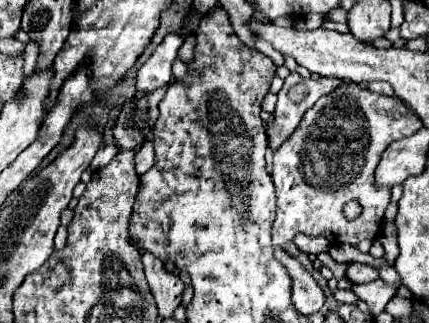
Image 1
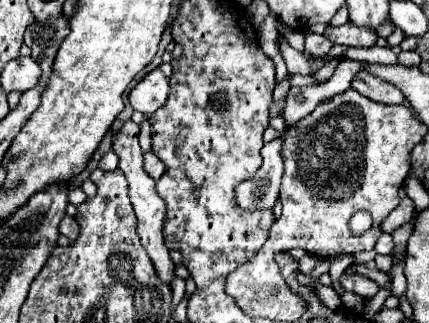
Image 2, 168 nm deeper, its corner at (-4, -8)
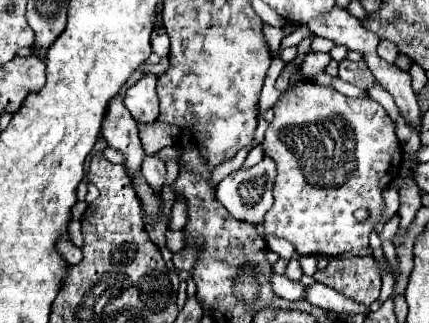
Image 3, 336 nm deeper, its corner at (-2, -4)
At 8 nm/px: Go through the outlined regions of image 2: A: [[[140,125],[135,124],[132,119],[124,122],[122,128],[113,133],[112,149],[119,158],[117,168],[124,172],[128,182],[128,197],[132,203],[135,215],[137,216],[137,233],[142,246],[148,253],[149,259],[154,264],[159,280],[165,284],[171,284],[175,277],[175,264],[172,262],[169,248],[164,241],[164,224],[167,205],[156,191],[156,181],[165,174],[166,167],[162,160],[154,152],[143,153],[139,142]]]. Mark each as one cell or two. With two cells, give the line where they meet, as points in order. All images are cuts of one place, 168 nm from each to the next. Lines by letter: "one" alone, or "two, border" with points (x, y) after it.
A: two, border (144, 153), (142, 166), (155, 181)

